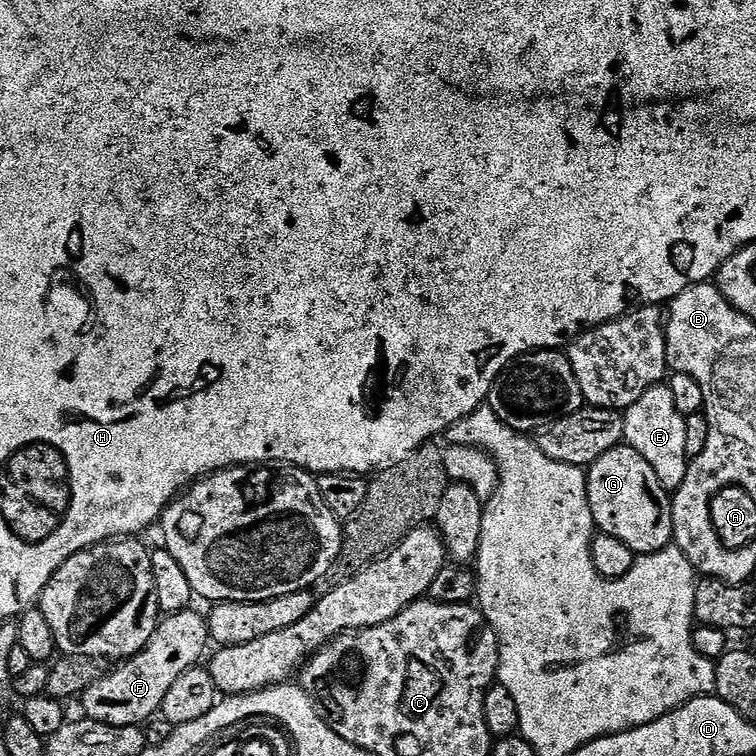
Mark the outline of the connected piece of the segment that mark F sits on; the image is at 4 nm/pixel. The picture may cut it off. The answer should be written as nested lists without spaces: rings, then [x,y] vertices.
[[[196,610],[165,615],[157,623],[156,633],[150,642],[139,654],[117,663],[107,676],[84,692],[83,715],[110,726],[143,725],[160,712],[170,686],[174,686],[174,682],[186,674],[186,670],[197,667],[205,659],[209,648],[208,622],[203,615],[199,616]]]

